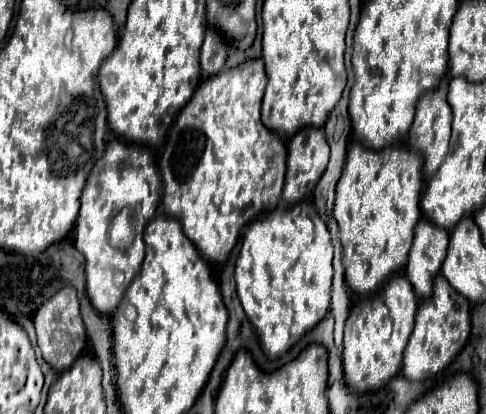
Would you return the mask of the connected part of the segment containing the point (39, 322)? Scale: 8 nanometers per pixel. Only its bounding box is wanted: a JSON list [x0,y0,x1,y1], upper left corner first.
[33,287,85,371]

